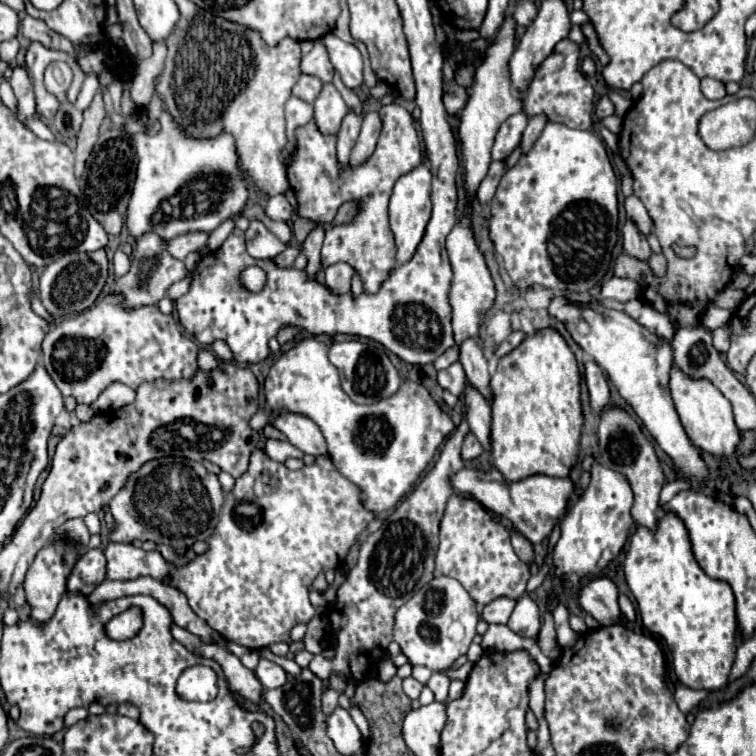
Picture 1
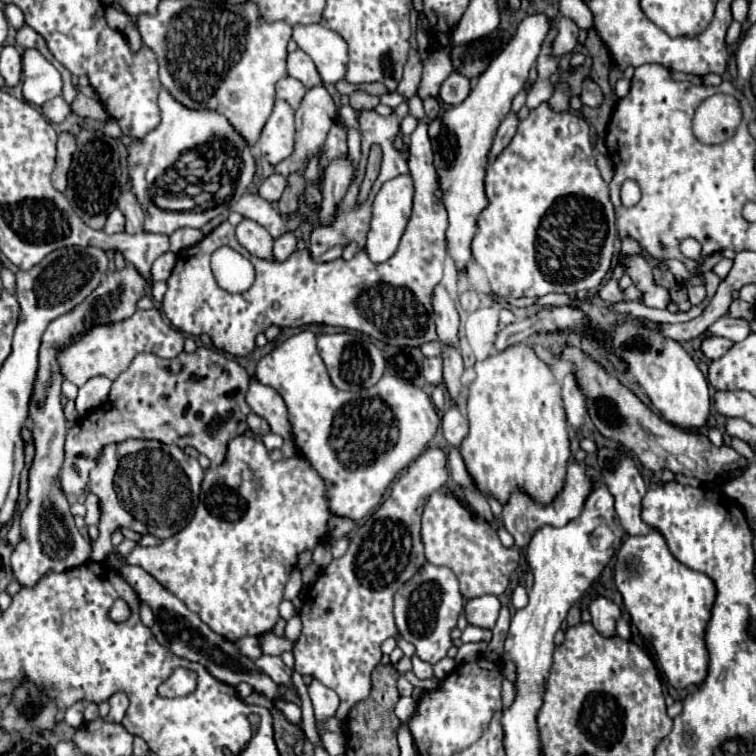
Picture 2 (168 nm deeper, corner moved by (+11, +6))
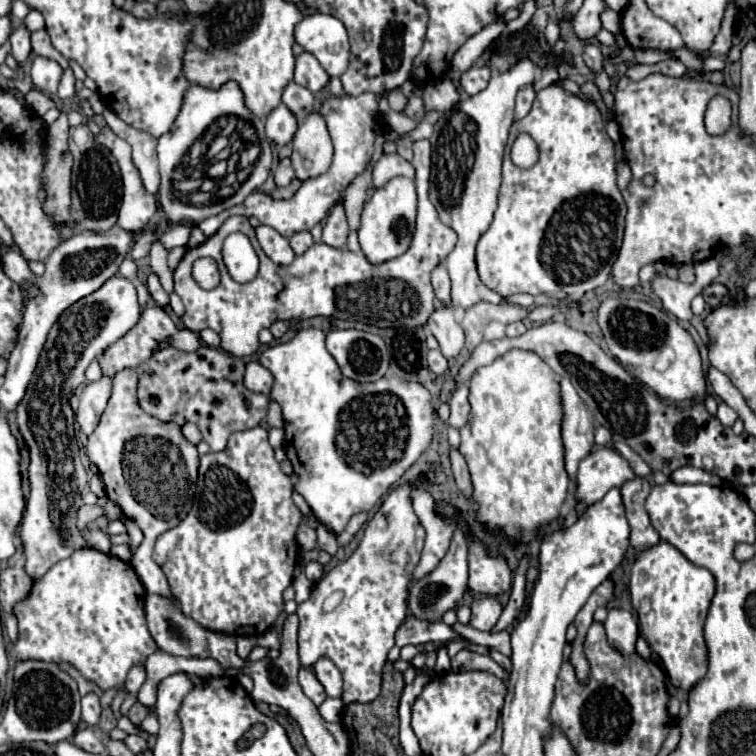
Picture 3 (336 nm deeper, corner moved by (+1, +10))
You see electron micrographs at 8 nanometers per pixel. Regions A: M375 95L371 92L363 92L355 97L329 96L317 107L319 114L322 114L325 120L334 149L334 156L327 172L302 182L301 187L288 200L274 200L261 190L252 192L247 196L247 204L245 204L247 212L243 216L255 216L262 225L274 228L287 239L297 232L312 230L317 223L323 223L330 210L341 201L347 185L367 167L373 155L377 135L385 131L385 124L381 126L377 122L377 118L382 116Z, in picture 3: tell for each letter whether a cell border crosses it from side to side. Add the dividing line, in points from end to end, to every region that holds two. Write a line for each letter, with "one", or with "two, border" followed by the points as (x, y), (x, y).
A: one

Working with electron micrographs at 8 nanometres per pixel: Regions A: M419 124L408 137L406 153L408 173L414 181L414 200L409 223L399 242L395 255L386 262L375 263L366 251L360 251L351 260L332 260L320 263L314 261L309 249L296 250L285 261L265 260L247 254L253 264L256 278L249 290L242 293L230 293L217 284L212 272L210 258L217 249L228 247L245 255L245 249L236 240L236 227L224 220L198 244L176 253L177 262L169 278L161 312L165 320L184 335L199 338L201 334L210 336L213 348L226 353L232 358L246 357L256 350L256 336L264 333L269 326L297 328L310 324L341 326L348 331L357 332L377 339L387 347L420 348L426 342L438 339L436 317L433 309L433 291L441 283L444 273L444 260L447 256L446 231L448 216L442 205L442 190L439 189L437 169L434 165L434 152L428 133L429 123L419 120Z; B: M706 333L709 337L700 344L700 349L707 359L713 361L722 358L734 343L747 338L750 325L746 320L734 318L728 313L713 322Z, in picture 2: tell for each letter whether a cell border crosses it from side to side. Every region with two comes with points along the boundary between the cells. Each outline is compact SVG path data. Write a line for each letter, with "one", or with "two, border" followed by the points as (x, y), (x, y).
A: one
B: two, border (708, 337), (724, 336), (728, 337), (733, 343)

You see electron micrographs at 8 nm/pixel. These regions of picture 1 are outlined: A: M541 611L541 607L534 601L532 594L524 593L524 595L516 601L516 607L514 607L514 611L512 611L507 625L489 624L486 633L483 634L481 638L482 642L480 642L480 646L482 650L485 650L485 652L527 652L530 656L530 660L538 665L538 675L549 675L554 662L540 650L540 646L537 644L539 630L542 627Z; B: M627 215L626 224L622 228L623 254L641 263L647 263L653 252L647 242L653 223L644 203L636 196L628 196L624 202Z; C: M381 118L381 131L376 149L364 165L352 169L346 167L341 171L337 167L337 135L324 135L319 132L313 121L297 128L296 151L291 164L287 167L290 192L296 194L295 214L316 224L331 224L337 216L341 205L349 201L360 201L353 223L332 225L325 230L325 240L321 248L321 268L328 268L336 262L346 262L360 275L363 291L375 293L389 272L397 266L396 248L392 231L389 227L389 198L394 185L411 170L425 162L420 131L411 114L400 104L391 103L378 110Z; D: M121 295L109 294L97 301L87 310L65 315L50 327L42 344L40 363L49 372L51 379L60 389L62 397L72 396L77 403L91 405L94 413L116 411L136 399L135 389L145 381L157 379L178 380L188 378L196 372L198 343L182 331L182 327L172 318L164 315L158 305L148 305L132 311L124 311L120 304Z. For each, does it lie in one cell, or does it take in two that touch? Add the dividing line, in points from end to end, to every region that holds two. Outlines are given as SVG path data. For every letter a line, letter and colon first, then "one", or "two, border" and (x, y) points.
A: two, border (507, 624), (515, 633), (536, 638)
B: two, border (627, 219), (636, 228), (646, 238)
C: one
D: two, border (134, 389), (125, 383), (114, 381), (91, 404)

